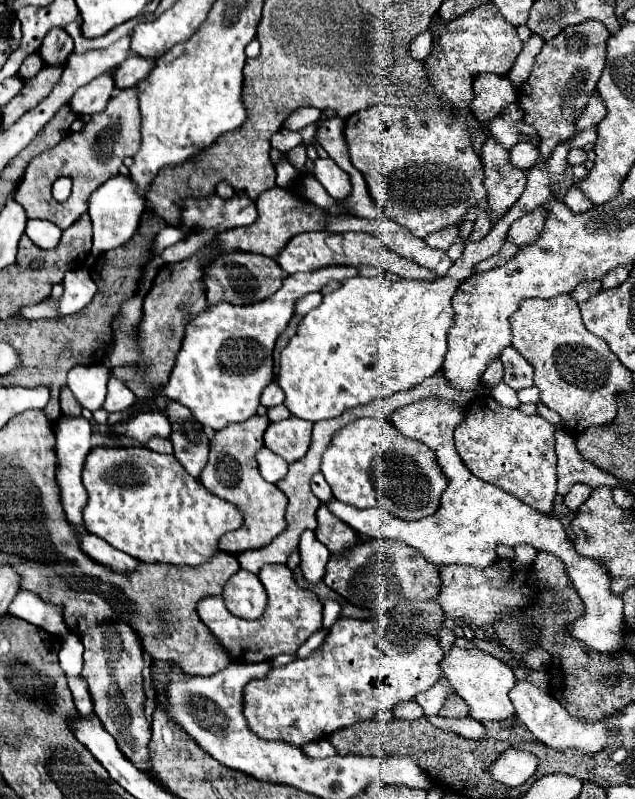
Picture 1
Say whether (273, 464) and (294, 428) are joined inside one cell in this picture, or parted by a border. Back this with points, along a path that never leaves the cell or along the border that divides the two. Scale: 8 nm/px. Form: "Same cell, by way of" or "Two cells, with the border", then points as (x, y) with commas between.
Two cells, with the border (264, 446), (267, 447), (267, 449), (273, 451), (273, 453), (279, 455), (279, 457), (282, 457), (289, 464)

